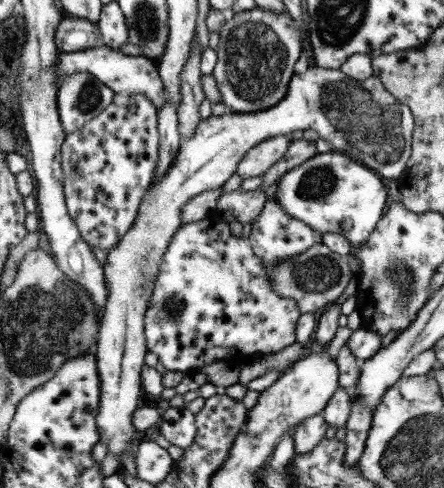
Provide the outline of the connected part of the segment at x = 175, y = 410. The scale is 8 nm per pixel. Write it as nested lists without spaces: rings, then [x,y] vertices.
[[[185,406],[169,407],[163,415],[160,429],[161,434],[173,445],[189,449],[197,437],[196,414]]]

